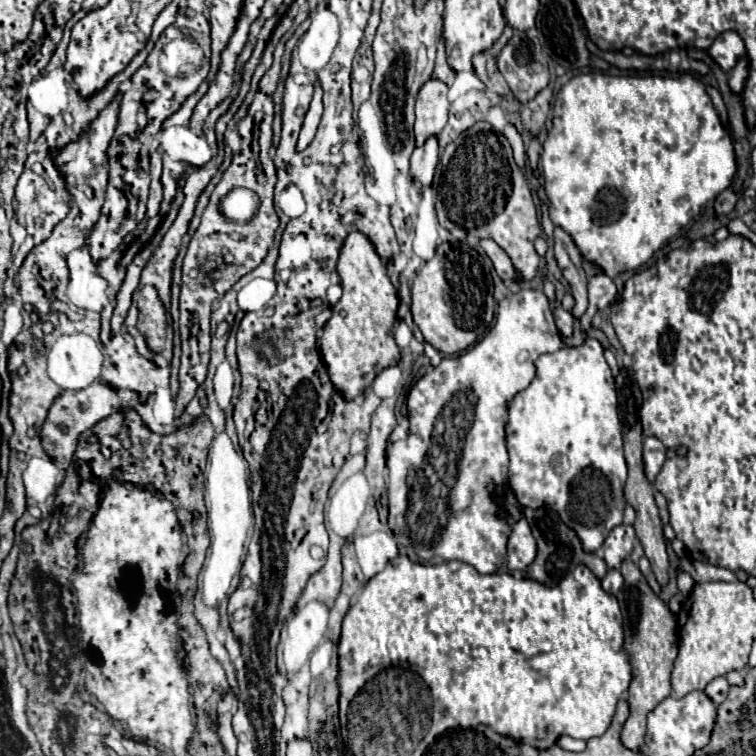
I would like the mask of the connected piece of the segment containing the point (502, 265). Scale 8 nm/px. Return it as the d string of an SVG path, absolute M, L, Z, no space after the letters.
M481 240L479 246L491 258L491 262L495 266L495 272L501 280L511 280L515 276L515 268L511 264L511 258L505 254L505 250L501 250L493 240Z

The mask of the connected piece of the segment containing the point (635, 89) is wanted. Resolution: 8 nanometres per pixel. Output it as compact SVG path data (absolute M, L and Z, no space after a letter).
M589 72L589 74L579 74L571 78L561 88L557 102L553 106L553 128L549 130L547 140L543 142L541 166L543 166L545 192L549 198L549 214L553 224L561 226L565 232L571 234L583 258L597 264L605 274L613 278L623 270L635 270L641 264L645 264L655 250L659 250L671 236L679 232L679 228L683 228L695 214L699 214L699 210L709 200L713 200L721 190L725 190L731 184L731 178L737 170L733 142L725 132L711 104L711 98L705 92L703 82L697 80L697 76L693 74L683 74L679 78L665 78L665 76L609 76L609 74Z

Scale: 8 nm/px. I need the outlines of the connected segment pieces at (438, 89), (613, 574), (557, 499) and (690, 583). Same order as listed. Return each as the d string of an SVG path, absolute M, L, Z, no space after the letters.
M437 78L423 84L415 106L415 144L421 146L427 138L439 136L447 124L447 86Z
M609 570L607 576L601 580L601 586L603 586L605 592L615 596L621 590L621 586L623 586L623 576L617 570Z
M587 338L581 346L561 348L553 354L543 354L541 358L537 358L535 366L537 366L537 374L535 374L533 382L523 392L517 392L515 398L507 406L509 416L507 416L507 424L505 424L505 442L507 442L509 455L509 486L515 492L515 498L519 500L521 506L527 506L527 508L549 506L551 510L555 510L559 514L561 522L565 522L581 538L581 544L585 546L585 552L595 552L603 546L607 534L615 526L621 524L623 508L625 508L623 488L625 488L625 478L627 478L627 466L625 466L625 458L623 458L623 434L621 434L621 420L619 420L619 414L617 414L617 390L615 390L613 374L611 374L611 368L607 366L607 362L603 358L603 346L595 338Z
M682 572L677 576L677 585L680 592L684 596L688 596L695 585L695 581L688 573Z

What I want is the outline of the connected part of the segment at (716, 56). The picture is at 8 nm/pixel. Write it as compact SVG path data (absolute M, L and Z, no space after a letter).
M727 30L715 38L709 54L725 72L729 72L737 64L737 60L745 56L745 44L737 32Z

